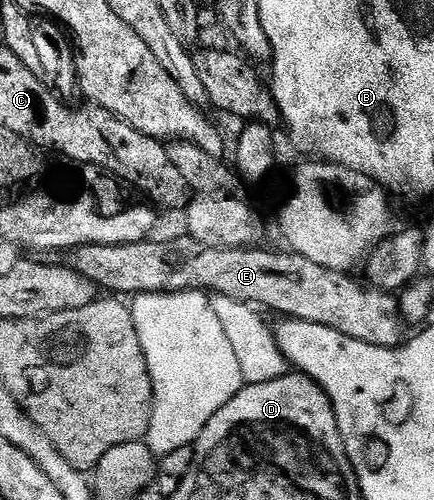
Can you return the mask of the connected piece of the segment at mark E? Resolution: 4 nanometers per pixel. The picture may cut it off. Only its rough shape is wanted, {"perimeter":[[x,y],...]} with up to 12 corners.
{"perimeter":[[80,246],[114,296],[213,292],[403,345],[391,291],[267,248]]}

